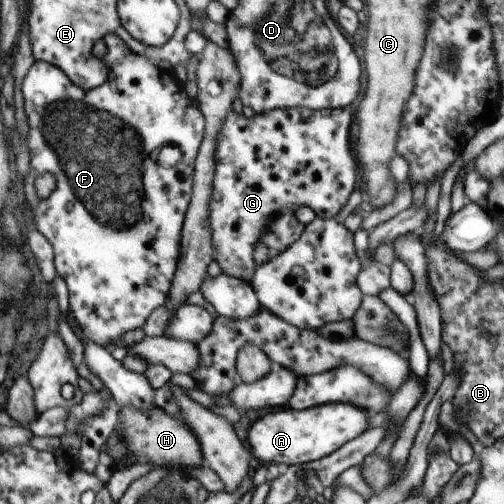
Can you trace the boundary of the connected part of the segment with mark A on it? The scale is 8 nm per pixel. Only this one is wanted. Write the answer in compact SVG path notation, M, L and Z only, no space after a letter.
M329 402L301 411L287 406L257 418L247 432L247 442L250 452L261 462L281 467L301 465L320 460L356 439L367 430L368 415L365 410L343 402Z

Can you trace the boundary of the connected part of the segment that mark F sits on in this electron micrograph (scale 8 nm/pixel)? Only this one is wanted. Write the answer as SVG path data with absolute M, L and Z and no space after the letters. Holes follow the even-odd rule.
M115 34L105 36L103 44L105 44L105 54L100 60L103 60L105 66L109 68L109 74L107 74L107 80L103 84L92 90L78 88L71 81L68 81L68 77L59 68L47 64L47 62L34 60L27 74L25 74L21 83L21 93L24 102L23 110L29 128L26 134L27 148L29 148L27 150L29 166L27 166L22 190L25 201L33 212L33 220L35 220L37 230L47 238L47 242L51 246L55 274L64 281L67 289L69 314L73 316L73 320L77 322L77 326L87 340L99 344L101 348L107 348L113 340L121 338L121 335L125 332L135 330L135 328L142 329L145 320L152 315L152 312L164 306L165 300L169 300L169 288L172 288L173 280L176 279L176 271L183 251L181 232L183 231L184 216L187 214L188 205L191 203L193 195L193 164L194 160L197 159L197 152L204 136L205 124L203 114L199 112L195 102L187 98L183 87L177 82L172 71L159 69L157 64L152 63L147 58L131 54L129 48L123 44L123 40L119 40ZM169 139L173 144L179 144L181 160L175 166L161 168L153 160L153 155L161 148L163 142ZM41 174L51 174L53 180L55 180L55 188L47 198L39 198L33 187L35 178L41 176Z

